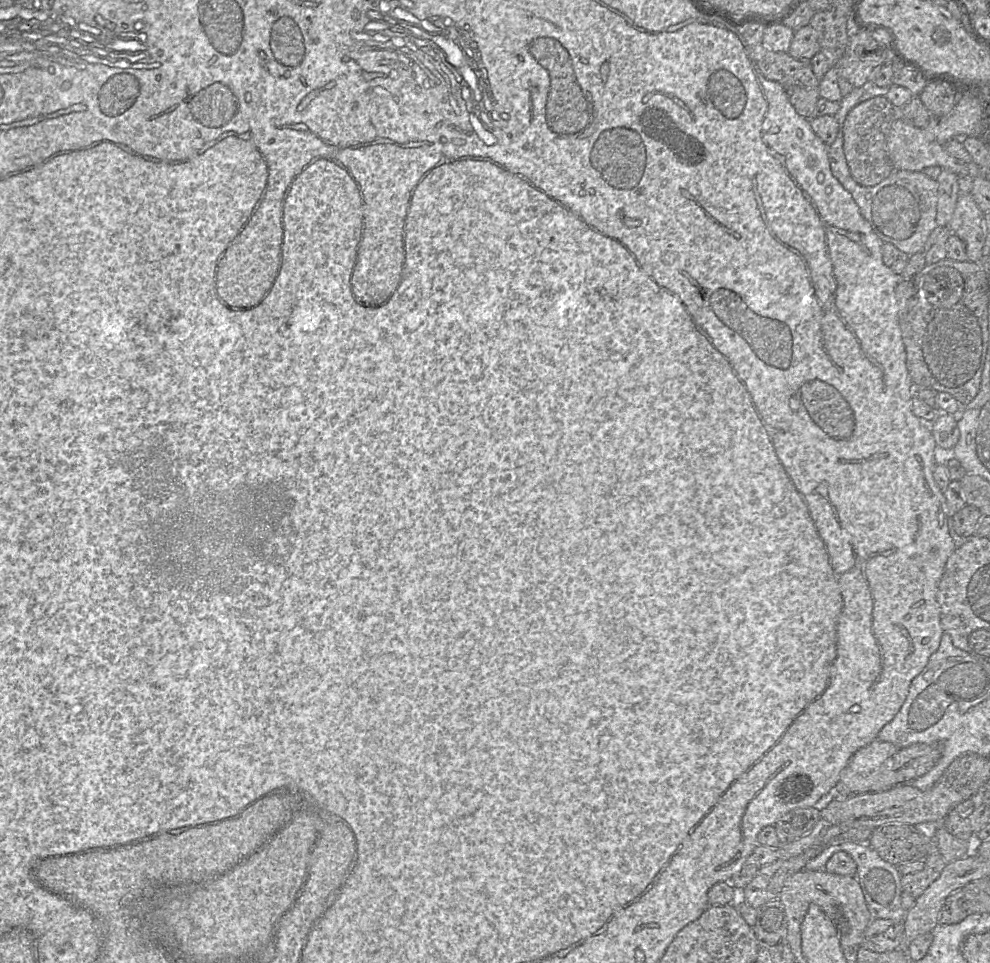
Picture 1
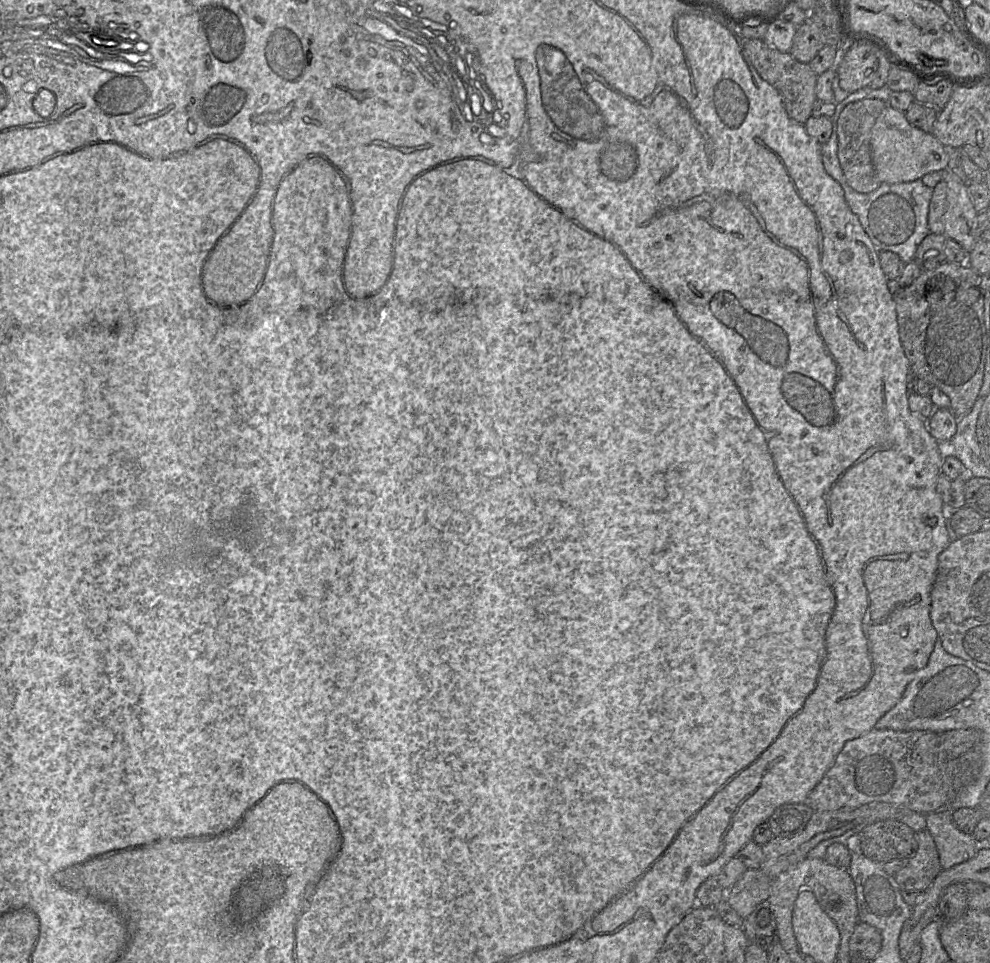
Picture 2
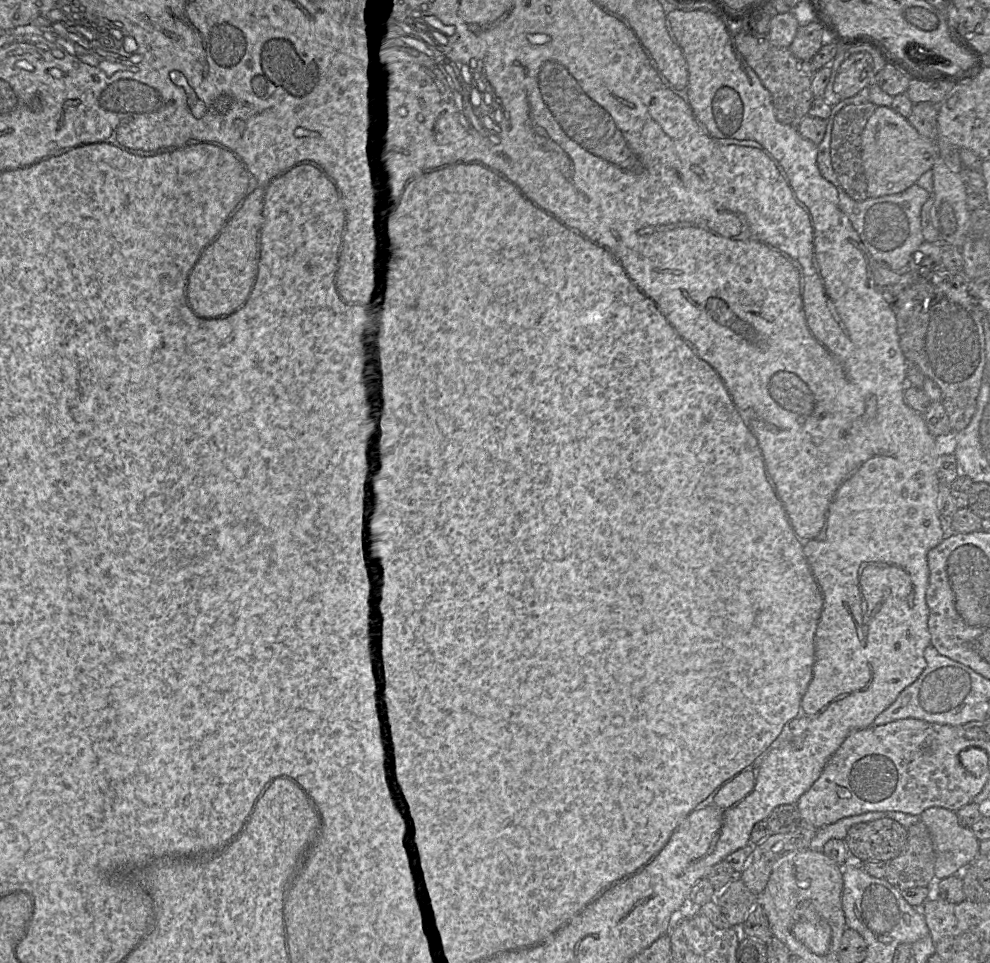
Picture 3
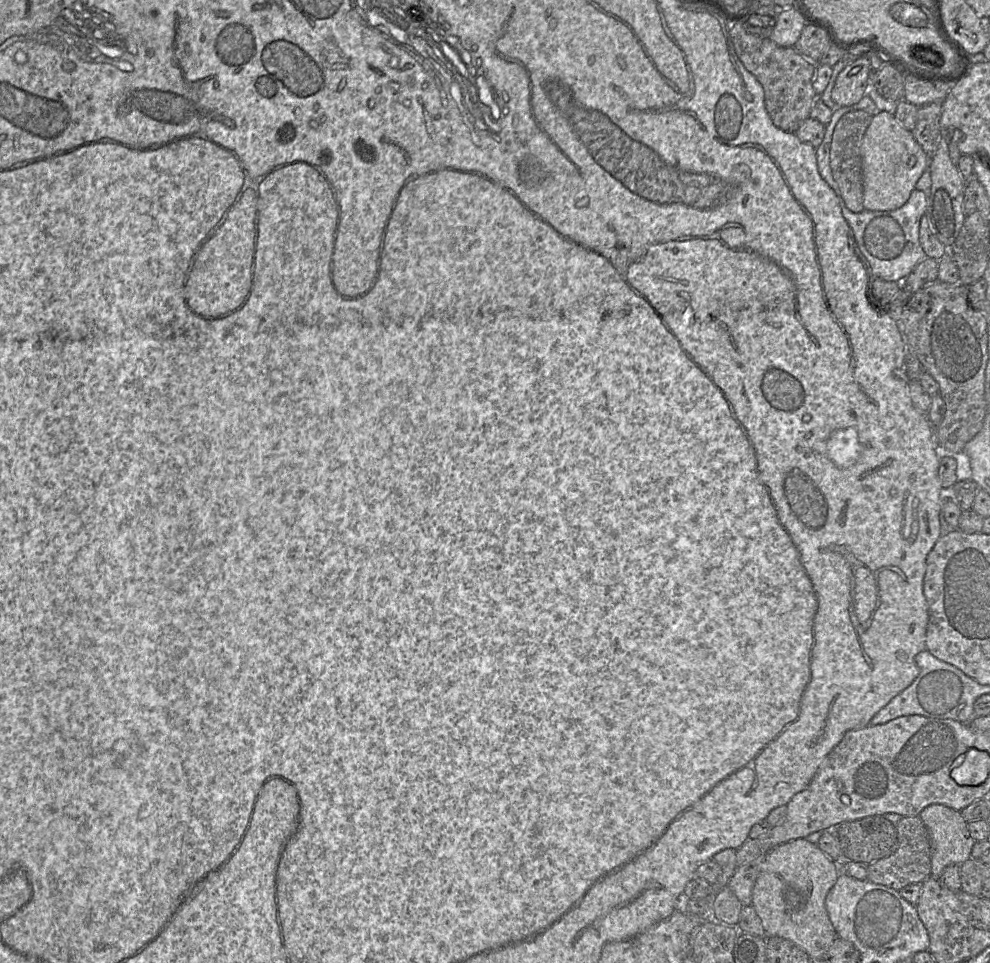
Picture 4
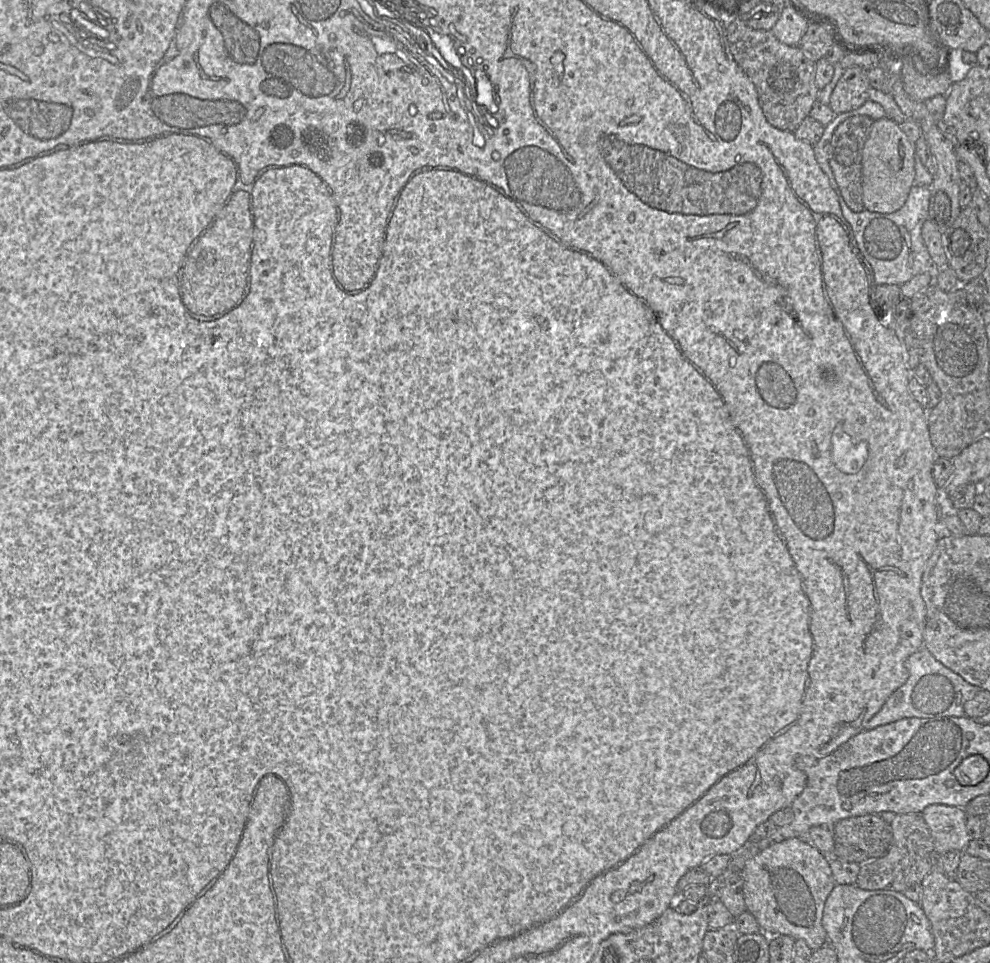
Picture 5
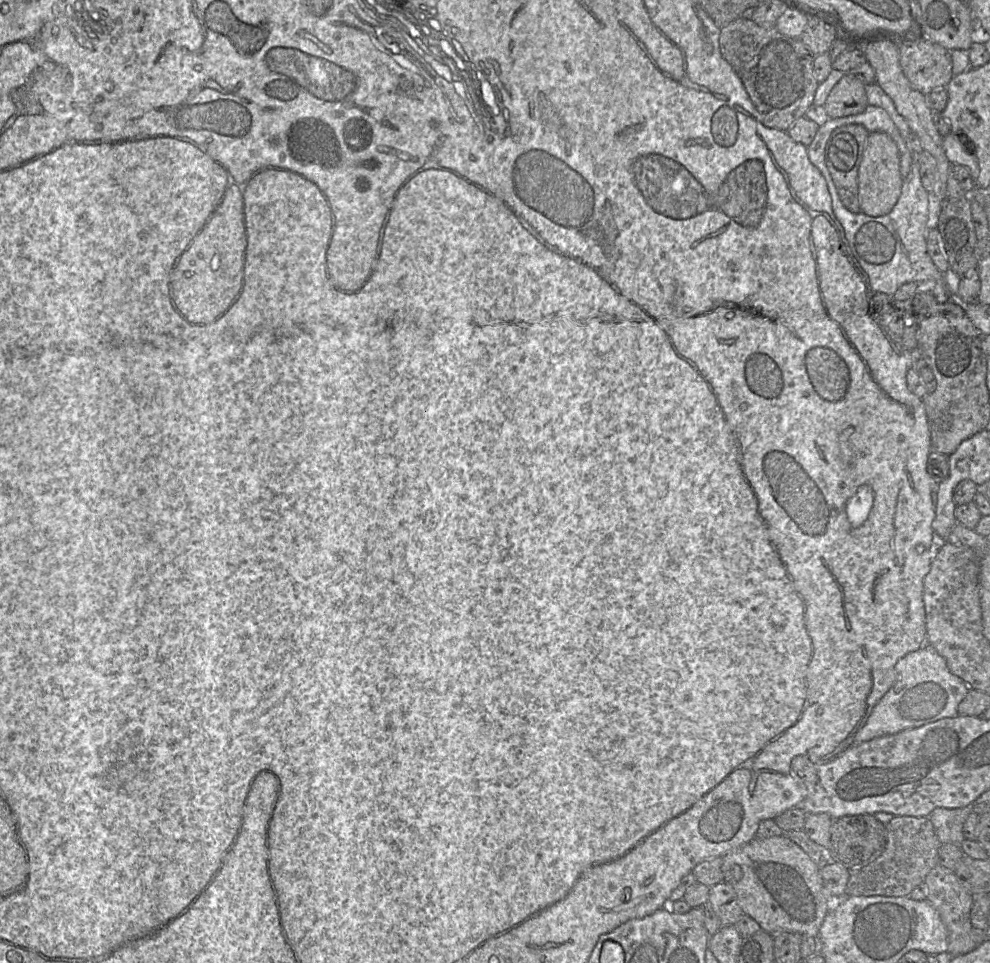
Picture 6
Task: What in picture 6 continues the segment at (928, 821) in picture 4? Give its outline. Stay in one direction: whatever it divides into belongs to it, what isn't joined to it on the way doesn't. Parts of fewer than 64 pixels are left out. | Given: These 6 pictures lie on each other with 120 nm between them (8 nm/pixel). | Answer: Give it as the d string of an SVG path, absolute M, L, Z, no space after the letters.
M936 808L927 817L932 822L942 844L961 845L965 839L963 825L969 808Z

